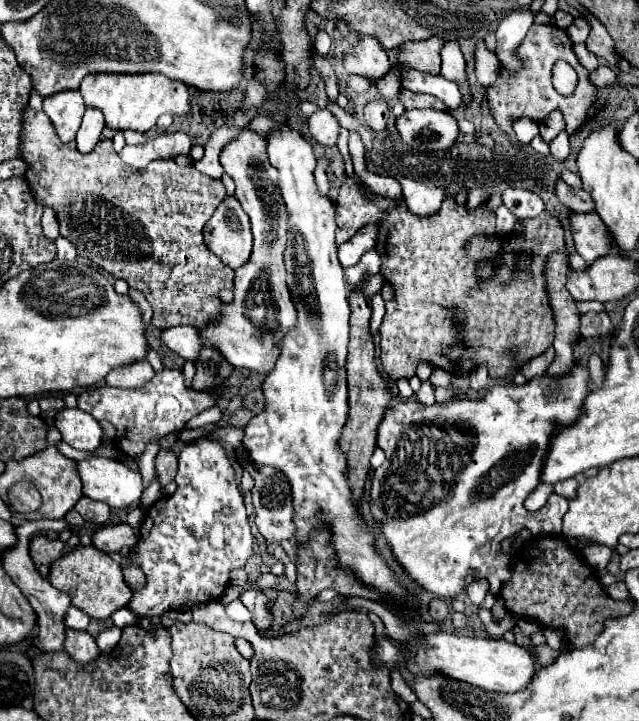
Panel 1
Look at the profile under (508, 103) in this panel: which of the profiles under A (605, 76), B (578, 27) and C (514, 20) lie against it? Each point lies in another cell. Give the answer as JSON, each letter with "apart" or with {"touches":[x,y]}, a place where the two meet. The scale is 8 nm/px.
{"A":{"touches":[590,82]},"B":{"touches":[569,37]},"C":{"touches":[516,54]}}

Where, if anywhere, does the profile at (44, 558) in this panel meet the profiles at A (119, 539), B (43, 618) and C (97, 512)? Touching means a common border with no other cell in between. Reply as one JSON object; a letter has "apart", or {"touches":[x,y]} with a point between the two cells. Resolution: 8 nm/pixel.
{"A":"apart","B":{"touches":[32,559]},"C":"apart"}

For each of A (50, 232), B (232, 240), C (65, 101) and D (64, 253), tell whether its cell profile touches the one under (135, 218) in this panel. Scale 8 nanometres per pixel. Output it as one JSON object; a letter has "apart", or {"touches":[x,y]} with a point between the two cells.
{"A":{"touches":[56,216]},"B":{"touches":[206,244]},"C":{"touches":[54,128]},"D":{"touches":[69,242]}}

